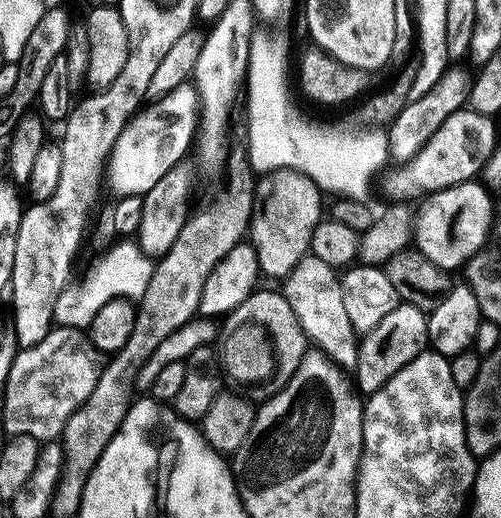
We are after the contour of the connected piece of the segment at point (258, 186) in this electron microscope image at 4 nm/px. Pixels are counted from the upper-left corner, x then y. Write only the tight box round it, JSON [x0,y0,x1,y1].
[248,169,324,278]

